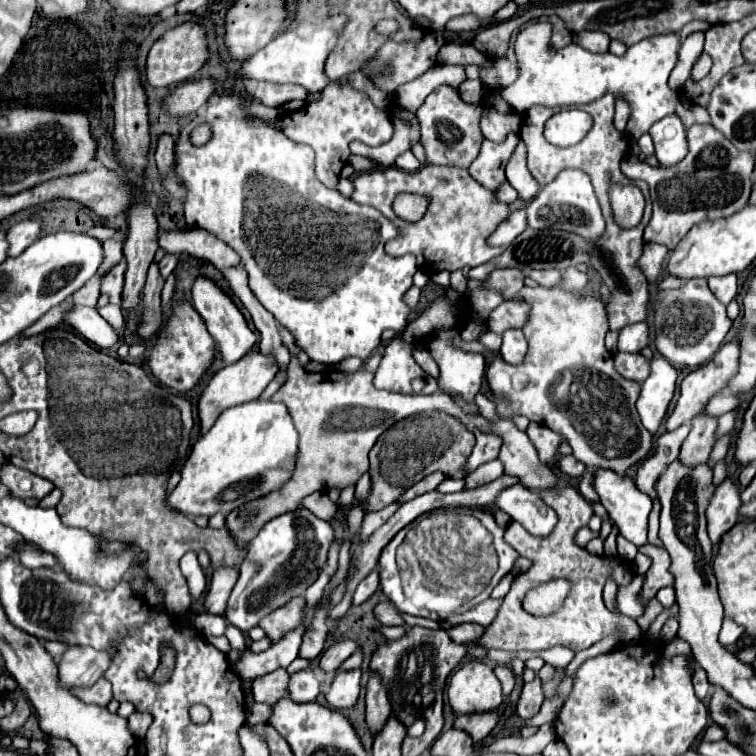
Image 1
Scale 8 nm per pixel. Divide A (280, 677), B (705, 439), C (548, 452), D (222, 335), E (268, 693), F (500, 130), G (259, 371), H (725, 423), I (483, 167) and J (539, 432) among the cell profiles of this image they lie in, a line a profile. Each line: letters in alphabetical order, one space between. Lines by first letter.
A E
B
C J
D
F
G
H
I

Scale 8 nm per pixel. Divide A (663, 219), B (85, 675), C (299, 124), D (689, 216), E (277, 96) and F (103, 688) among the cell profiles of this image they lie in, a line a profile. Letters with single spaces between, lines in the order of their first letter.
A D
B
C
E
F

